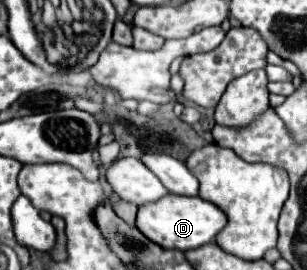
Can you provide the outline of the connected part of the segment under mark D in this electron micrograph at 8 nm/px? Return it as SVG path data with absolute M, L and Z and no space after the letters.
M172 193L162 197L160 201L142 205L136 217L138 229L150 241L158 243L164 249L180 249L180 251L190 251L206 243L212 243L216 235L222 231L222 227L226 227L226 223L228 223L226 213L214 203L204 201L202 197L182 197Z

